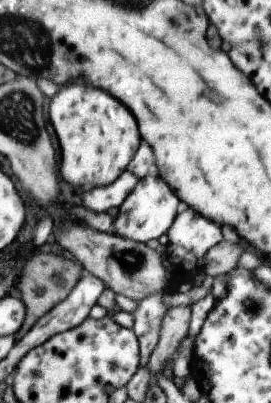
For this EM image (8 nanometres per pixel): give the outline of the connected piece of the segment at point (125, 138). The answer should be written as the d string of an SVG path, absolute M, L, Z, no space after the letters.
M86 82L60 87L49 97L48 116L59 147L59 179L82 191L117 180L140 141L135 120L127 107L106 90Z

